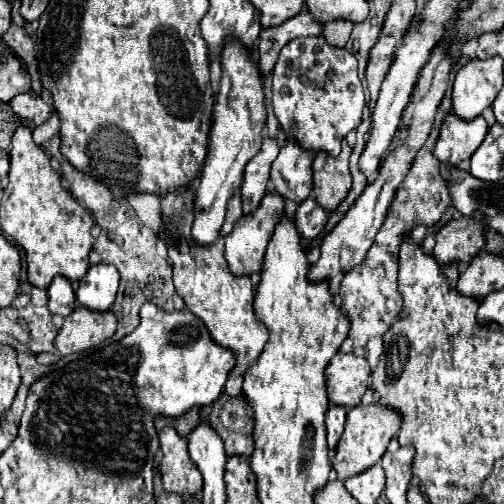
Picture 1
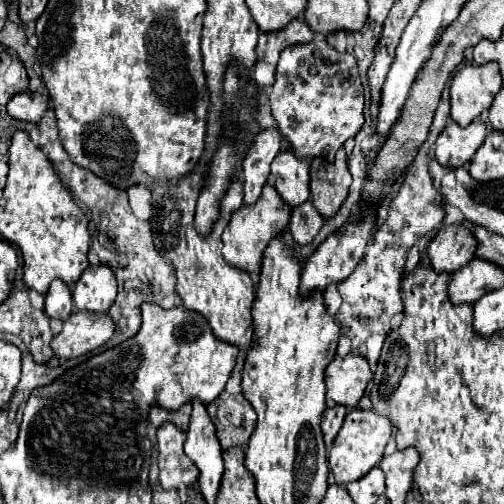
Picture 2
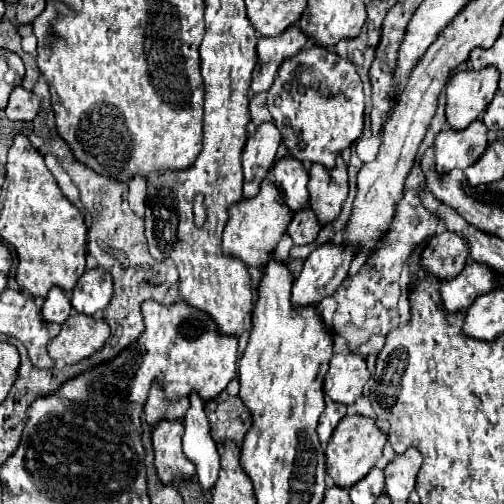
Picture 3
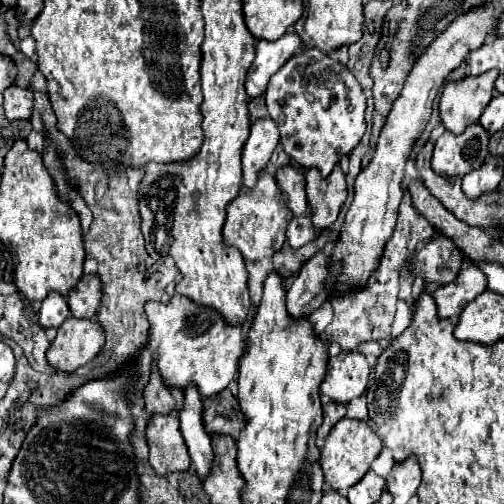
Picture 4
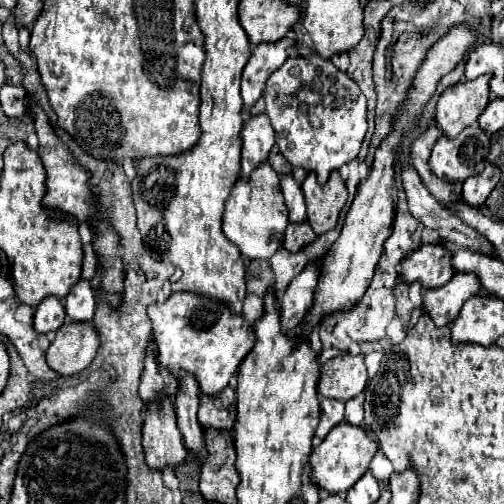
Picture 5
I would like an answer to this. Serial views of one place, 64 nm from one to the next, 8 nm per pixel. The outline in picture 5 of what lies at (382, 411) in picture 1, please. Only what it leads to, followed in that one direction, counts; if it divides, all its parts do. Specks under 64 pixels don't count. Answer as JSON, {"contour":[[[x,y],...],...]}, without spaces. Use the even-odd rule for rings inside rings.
{"contour":[[[342,422],[336,428],[332,428],[332,432],[322,440],[320,446],[312,448],[310,480],[312,480],[312,484],[316,484],[320,490],[326,490],[328,494],[344,496],[364,476],[376,450],[378,450],[378,444],[372,442],[360,426]]]}

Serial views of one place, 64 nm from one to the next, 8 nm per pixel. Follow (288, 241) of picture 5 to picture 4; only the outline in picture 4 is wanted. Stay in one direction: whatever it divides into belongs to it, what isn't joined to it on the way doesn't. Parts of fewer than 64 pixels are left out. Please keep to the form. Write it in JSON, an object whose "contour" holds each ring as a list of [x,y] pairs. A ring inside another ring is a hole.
{"contour":[[[296,216],[290,220],[286,230],[286,242],[290,248],[300,248],[316,238],[316,230],[312,228],[312,220],[308,216]]]}

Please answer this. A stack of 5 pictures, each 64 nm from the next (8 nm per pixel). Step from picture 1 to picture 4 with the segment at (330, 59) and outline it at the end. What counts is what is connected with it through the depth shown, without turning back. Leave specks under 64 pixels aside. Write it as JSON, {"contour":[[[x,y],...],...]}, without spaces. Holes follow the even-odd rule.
{"contour":[[[314,48],[294,54],[270,78],[264,100],[270,118],[278,124],[284,152],[304,168],[318,168],[322,176],[328,176],[342,156],[352,154],[366,132],[366,96],[358,80],[346,66]],[[290,96],[304,96],[304,104],[298,104],[292,114],[286,112]]]}

